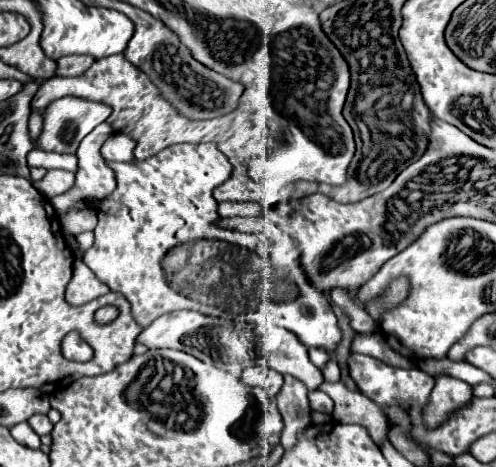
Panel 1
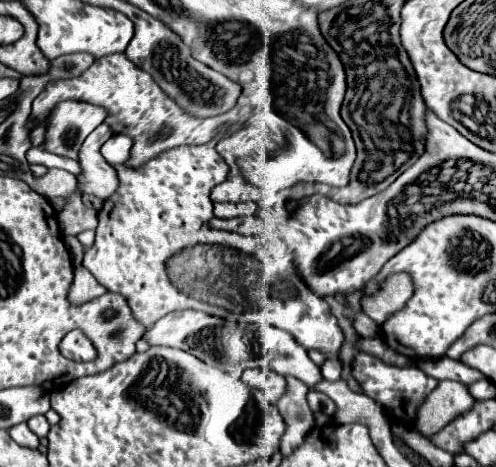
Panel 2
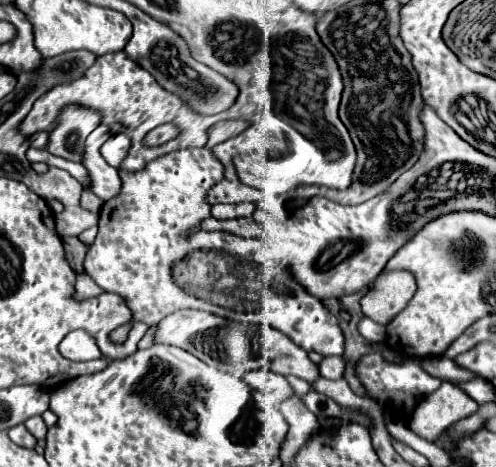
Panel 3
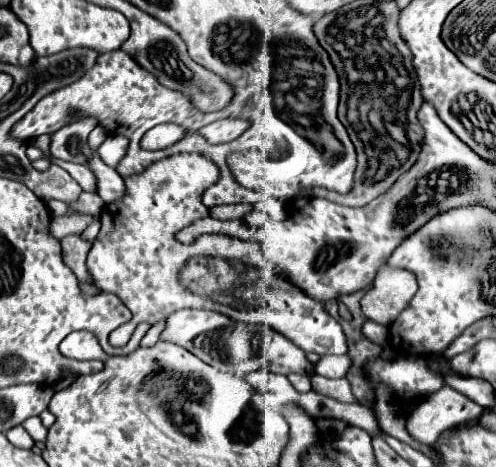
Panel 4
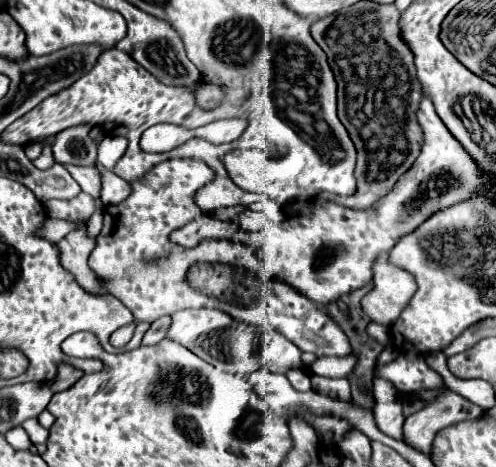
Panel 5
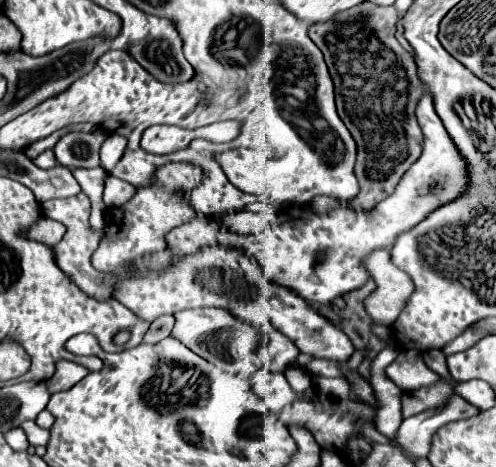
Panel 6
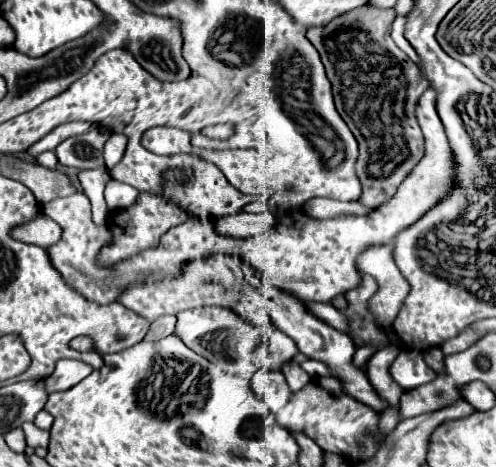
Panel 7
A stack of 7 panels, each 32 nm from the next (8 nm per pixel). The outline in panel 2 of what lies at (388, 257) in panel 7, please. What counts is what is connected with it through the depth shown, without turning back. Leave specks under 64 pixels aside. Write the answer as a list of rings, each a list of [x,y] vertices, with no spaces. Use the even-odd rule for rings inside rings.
[[[396,274],[390,276],[380,292],[376,292],[374,296],[368,296],[362,300],[362,308],[364,312],[368,312],[368,316],[376,322],[382,324],[392,312],[400,310],[400,306],[406,304],[406,300],[412,296],[414,288],[412,288],[412,280],[408,274]]]

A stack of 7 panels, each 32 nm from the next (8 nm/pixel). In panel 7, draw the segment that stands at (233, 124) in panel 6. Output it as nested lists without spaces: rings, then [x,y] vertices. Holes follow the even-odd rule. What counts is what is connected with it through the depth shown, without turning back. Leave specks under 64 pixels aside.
[[[220,124],[205,128],[201,131],[202,134],[217,140],[226,140],[234,133],[231,124]]]

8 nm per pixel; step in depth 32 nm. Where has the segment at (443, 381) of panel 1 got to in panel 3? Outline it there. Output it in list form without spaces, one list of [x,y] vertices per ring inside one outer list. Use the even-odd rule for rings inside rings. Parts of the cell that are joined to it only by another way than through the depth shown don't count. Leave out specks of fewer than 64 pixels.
[[[442,382],[438,390],[426,396],[414,410],[412,430],[434,442],[442,430],[446,430],[456,420],[476,412],[478,404],[454,382]]]

